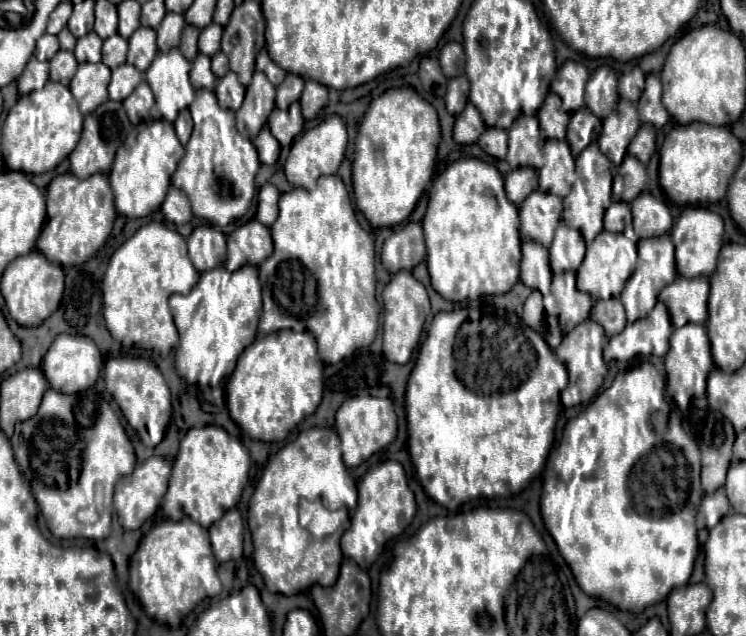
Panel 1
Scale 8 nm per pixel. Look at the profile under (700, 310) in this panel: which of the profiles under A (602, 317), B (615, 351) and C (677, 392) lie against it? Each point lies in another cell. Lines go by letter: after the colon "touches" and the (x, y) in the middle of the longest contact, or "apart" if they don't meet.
A: apart
B: touches (667, 311)
C: touches (687, 323)

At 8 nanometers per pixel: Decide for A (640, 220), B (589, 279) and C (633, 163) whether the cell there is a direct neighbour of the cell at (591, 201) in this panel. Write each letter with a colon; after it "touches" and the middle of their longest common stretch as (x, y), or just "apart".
A: apart
B: touches (595, 236)
C: touches (611, 184)

